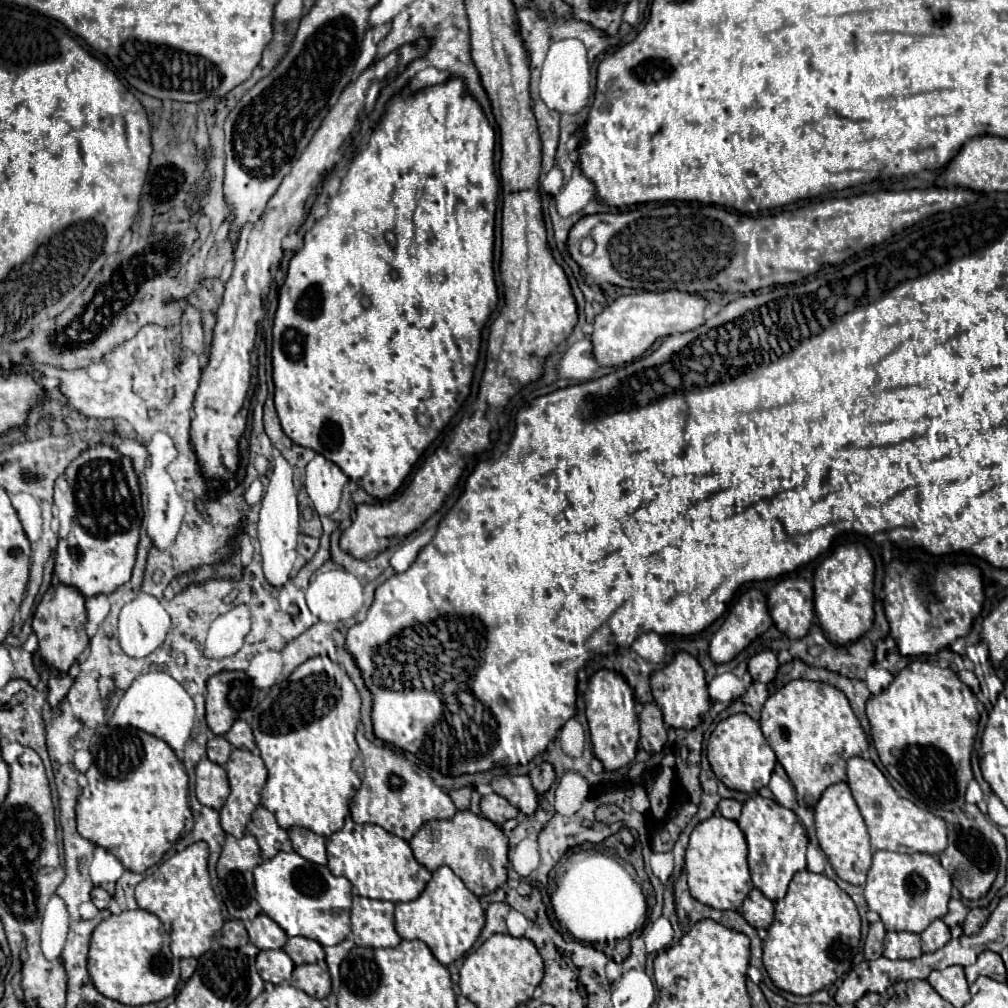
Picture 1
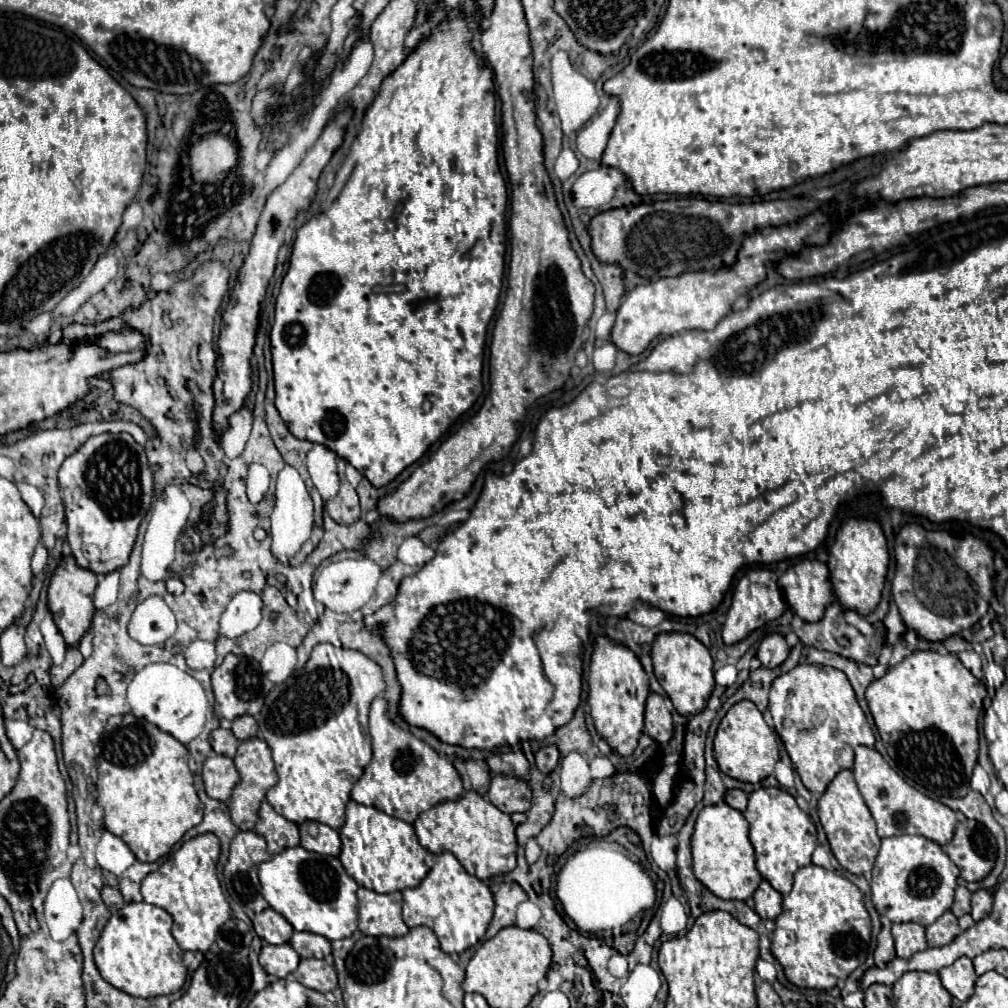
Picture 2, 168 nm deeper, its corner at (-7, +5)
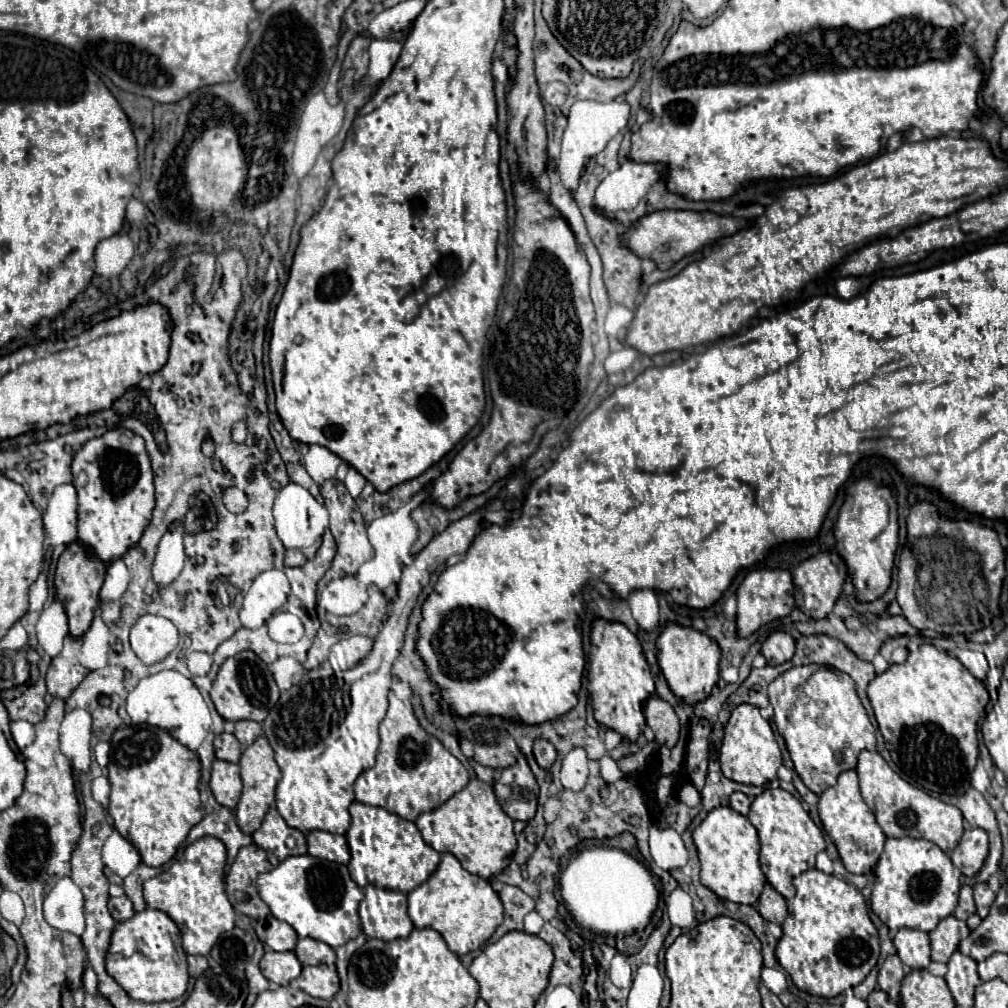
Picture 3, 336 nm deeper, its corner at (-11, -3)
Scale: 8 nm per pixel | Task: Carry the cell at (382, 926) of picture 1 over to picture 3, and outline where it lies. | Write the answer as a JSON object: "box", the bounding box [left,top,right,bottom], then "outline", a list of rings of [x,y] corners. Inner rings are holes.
{"box":[359,884,413,940],"outline":[[[367,884],[363,892],[365,898],[359,904],[363,932],[379,940],[407,938],[413,930],[413,922],[407,916],[407,894],[375,884]]]}

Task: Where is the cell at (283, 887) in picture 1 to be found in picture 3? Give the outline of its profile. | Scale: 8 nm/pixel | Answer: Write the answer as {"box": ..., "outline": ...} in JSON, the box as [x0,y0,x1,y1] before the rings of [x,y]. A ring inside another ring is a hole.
{"box":[257,854,363,948],"outline":[[[309,854],[289,856],[277,868],[257,878],[257,890],[261,900],[271,908],[271,914],[291,924],[299,938],[309,936],[337,948],[361,934],[357,908],[363,890],[351,880],[349,870],[343,864],[319,860]]]}

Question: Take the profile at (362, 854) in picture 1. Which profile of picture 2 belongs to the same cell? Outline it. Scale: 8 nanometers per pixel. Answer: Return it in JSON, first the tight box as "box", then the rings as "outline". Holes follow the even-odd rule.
{"box":[339,800,437,894],"outline":[[[349,800],[347,820],[339,830],[341,836],[341,854],[339,860],[345,866],[345,872],[363,888],[369,888],[379,894],[389,894],[405,888],[415,888],[435,866],[437,856],[425,850],[411,824],[391,818],[385,812],[357,804]]]}

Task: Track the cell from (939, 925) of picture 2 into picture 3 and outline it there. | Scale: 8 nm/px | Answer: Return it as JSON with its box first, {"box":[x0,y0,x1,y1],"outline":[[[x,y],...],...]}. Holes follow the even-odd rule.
{"box":[929,916,969,962],"outline":[[[955,916],[943,918],[933,932],[929,932],[931,938],[931,960],[933,962],[947,962],[951,954],[957,950],[959,942],[969,936],[969,928],[963,920],[957,920]]]}

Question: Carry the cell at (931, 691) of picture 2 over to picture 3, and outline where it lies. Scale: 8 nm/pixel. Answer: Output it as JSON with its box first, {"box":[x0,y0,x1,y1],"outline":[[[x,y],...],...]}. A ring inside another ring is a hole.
{"box":[867,644,989,794],"outline":[[[921,644],[917,650],[911,650],[911,652],[909,652],[909,656],[907,656],[907,660],[905,660],[903,664],[891,664],[883,674],[877,674],[877,676],[871,680],[871,684],[867,686],[867,694],[869,694],[869,700],[871,700],[871,704],[873,704],[875,718],[877,718],[877,722],[879,722],[879,730],[881,730],[881,734],[883,734],[883,738],[885,738],[887,750],[889,750],[893,762],[895,762],[895,764],[899,766],[899,770],[903,772],[903,778],[905,778],[907,782],[911,782],[911,784],[915,784],[915,786],[919,786],[919,788],[931,792],[931,794],[963,794],[963,792],[971,786],[971,772],[973,772],[973,768],[975,768],[979,756],[977,735],[979,723],[986,714],[985,706],[987,706],[987,702],[989,702],[989,692],[987,692],[987,688],[983,686],[983,682],[977,680],[955,656],[951,656],[951,654],[943,652],[943,650],[937,650],[933,644]]]}

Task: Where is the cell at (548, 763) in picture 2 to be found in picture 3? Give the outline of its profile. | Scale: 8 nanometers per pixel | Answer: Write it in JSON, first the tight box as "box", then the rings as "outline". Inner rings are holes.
{"box":[533,738,557,770],"outline":[[[537,738],[535,744],[533,744],[533,754],[535,754],[537,764],[539,764],[541,768],[545,768],[545,770],[551,768],[551,764],[553,764],[553,760],[555,760],[555,756],[557,756],[555,748],[553,748],[547,740],[539,740],[539,738]]]}

